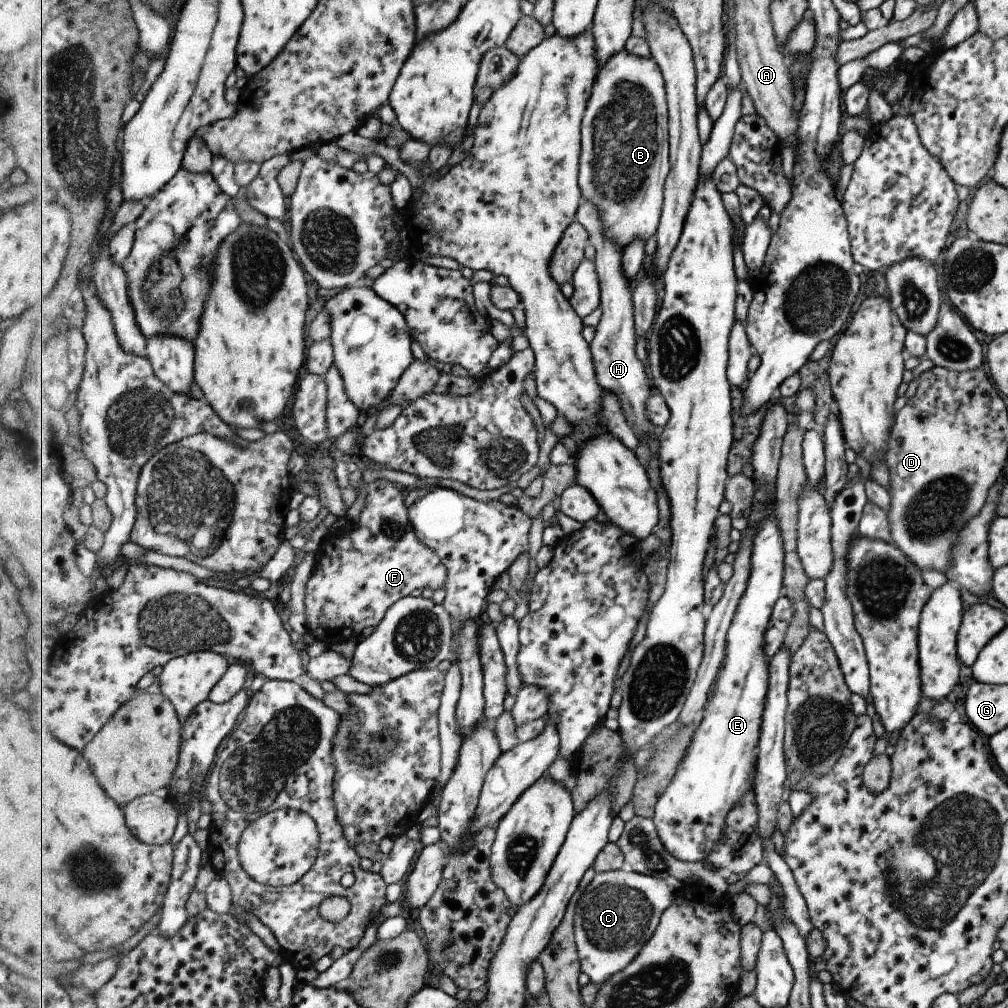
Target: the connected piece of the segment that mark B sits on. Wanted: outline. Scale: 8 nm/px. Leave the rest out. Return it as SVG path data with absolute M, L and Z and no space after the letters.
M627 50L614 54L603 65L598 72L598 78L594 82L594 89L590 101L587 103L586 113L582 120L582 156L580 161L579 184L582 190L582 196L585 201L592 202L600 211L600 219L604 228L604 233L608 239L611 239L621 249L625 250L633 242L638 239L643 241L649 240L651 236L656 236L660 221L662 220L662 208L666 200L665 188L666 180L670 176L672 164L670 161L670 112L668 107L668 98L666 93L666 79L658 65L658 62L653 58L640 57Z

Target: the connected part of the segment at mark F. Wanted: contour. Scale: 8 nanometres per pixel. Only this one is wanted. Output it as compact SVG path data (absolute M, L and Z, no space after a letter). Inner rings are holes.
M375 479L368 484L365 508L359 520L353 523L353 528L349 528L345 534L328 535L319 548L317 566L306 588L308 630L326 646L351 638L357 640L365 628L377 628L381 624L388 608L415 590L449 587L448 573L442 558L416 534L406 497L403 498L399 486L386 479Z

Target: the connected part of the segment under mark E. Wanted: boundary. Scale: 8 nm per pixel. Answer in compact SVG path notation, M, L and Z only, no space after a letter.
M775 514L762 521L755 539L752 558L752 575L746 593L741 599L737 614L728 632L727 656L717 687L707 706L701 712L698 730L690 750L679 765L678 773L670 788L656 805L655 821L659 836L665 848L682 861L697 862L706 859L722 837L727 813L737 801L755 784L758 773L758 744L762 736L763 715L766 710L767 693L770 690L770 660L766 657L766 630L774 612L776 602L785 596L784 574L786 573L786 554L784 540L780 533L778 518Z

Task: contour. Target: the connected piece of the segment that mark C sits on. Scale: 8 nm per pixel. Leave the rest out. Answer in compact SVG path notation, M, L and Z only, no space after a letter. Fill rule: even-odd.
M628 868L596 873L581 895L575 921L582 972L589 976L591 982L598 985L606 983L609 977L626 969L637 958L683 886L684 881L673 877L655 878Z

